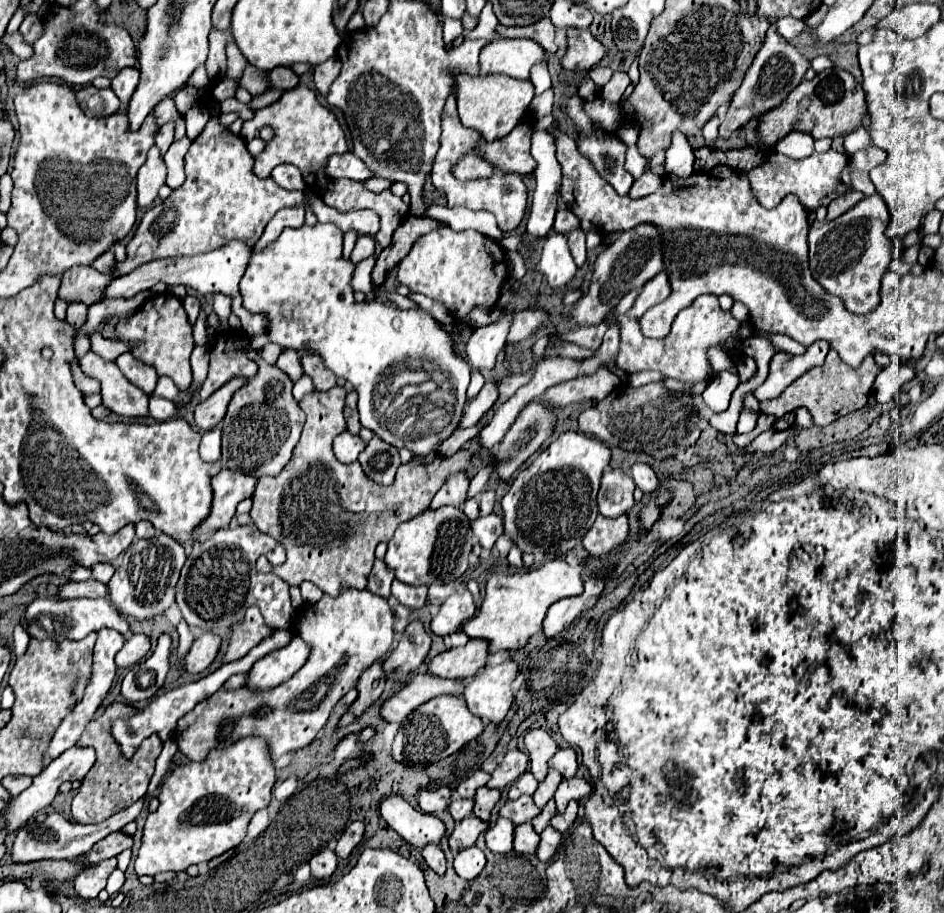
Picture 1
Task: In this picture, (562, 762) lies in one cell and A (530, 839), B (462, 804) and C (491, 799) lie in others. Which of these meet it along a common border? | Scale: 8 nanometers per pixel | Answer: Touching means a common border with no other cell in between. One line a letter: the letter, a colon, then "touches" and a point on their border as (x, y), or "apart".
A: apart
B: apart
C: apart

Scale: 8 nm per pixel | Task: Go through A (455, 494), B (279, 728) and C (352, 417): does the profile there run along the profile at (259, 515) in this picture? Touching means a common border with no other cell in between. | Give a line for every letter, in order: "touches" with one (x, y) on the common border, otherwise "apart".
A: touches (442, 486)
B: touches (343, 587)
C: touches (343, 412)

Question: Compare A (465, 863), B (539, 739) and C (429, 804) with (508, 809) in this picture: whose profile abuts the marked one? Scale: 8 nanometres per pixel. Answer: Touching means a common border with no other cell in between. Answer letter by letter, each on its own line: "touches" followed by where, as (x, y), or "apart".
A: apart
B: apart
C: apart

